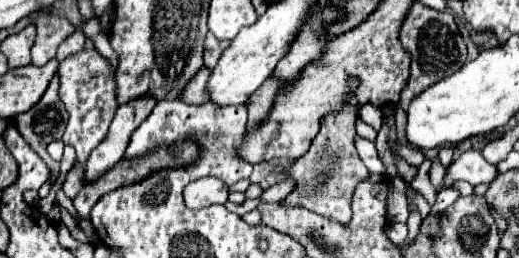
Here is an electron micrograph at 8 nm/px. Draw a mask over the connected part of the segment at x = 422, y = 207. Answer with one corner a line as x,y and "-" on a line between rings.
409,186
409,190
407,190
407,194
411,194
411,202
417,206
417,210
421,212
421,216
425,218
425,216
429,214
429,208
431,208
431,206
427,204
427,200
425,200
417,190
413,190
411,186

